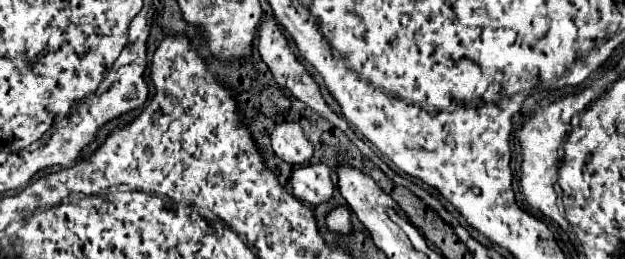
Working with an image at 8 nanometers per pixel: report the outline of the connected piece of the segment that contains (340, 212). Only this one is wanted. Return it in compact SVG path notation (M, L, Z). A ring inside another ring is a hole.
M338 207L334 211L328 213L326 217L326 225L330 231L334 233L350 233L352 225L350 225L350 209L348 207Z

